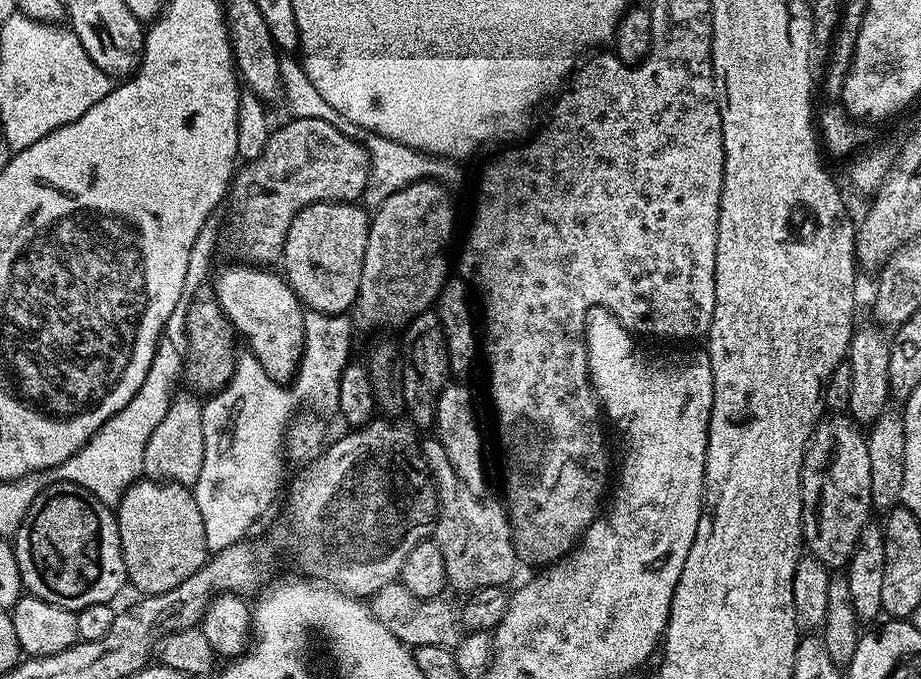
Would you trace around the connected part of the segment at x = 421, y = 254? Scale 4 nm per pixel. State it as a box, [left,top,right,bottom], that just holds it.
[354,179,456,328]

